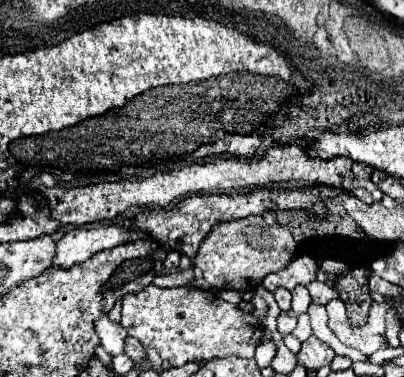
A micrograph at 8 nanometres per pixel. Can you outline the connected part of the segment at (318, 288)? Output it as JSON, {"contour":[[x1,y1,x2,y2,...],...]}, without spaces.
{"contour":[[319,280,309,282,307,288,309,288,309,294,311,294,311,298,313,298,315,304,327,304,329,300,333,300,333,298,339,296,333,286,327,286,325,282,319,282]]}

